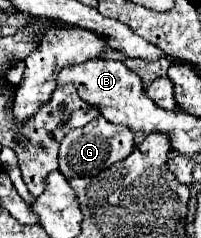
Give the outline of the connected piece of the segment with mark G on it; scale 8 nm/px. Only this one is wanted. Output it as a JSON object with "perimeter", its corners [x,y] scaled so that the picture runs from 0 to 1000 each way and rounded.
{"perimeter":[[[473,492],[423,534],[363,542],[303,592],[294,626],[294,718],[333,744],[463,744],[552,693],[612,676],[662,634],[662,550],[622,525],[562,525],[512,492]]]}

